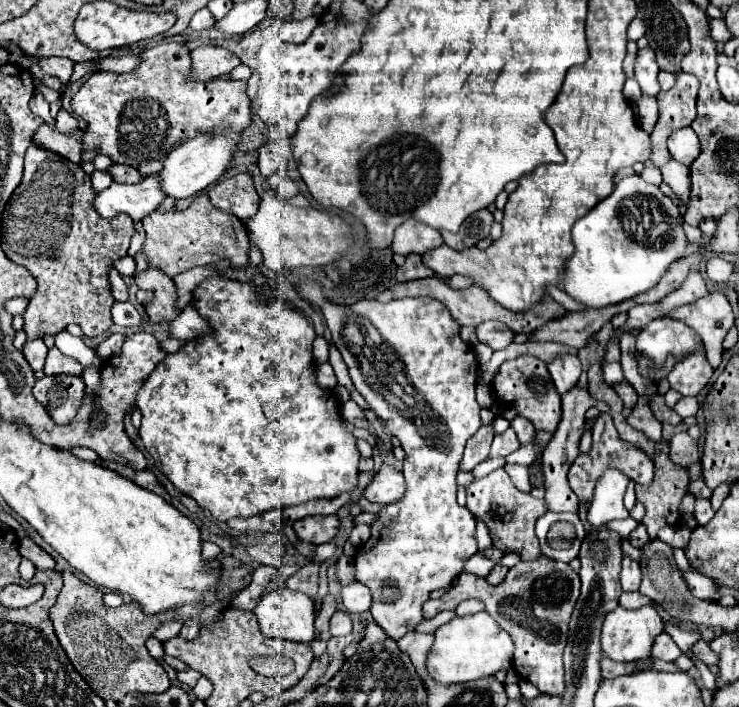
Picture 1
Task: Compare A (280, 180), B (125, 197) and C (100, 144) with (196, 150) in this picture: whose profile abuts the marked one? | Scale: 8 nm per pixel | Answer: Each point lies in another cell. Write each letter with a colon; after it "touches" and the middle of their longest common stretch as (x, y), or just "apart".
A: apart
B: touches (158, 186)
C: touches (192, 138)

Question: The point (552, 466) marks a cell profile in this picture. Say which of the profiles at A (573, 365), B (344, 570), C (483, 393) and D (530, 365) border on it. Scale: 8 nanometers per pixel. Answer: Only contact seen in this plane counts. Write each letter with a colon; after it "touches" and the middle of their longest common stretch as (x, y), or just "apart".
A: touches (568, 390)
B: apart
C: apart
D: touches (561, 414)

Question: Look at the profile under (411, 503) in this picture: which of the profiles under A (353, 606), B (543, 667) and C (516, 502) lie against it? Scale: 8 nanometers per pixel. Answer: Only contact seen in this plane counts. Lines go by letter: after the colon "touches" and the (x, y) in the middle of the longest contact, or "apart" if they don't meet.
A: touches (369, 592)
B: touches (421, 608)
C: touches (471, 512)

